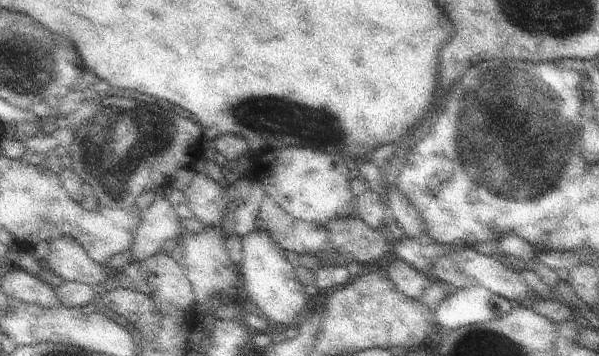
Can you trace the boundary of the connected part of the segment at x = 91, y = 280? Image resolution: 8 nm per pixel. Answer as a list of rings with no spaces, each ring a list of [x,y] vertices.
[[[61,237],[51,243],[51,251],[43,259],[43,265],[65,281],[75,281],[91,287],[103,285],[109,273],[109,269],[103,269],[89,257],[89,253],[83,249],[81,243],[77,243],[77,239],[69,237]]]

